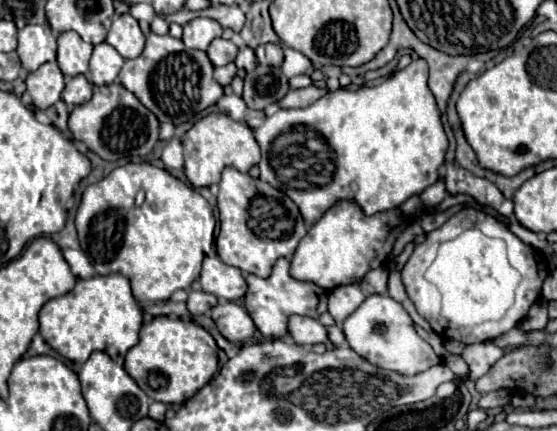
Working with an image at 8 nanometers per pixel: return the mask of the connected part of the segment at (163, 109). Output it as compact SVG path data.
M150 33L146 37L146 47L140 57L126 61L120 71L120 83L132 91L156 117L160 123L172 121L174 125L190 121L194 115L214 105L222 95L222 85L212 77L212 63L206 51L186 49L180 39L172 35Z

